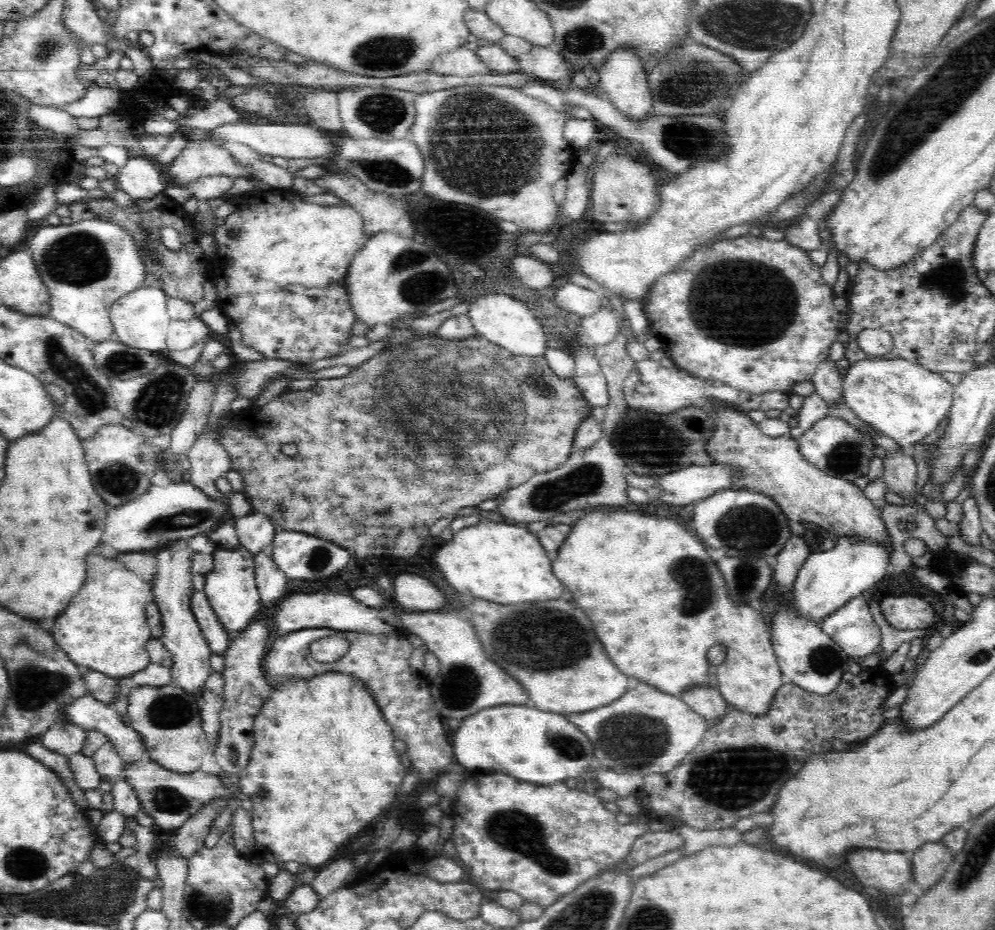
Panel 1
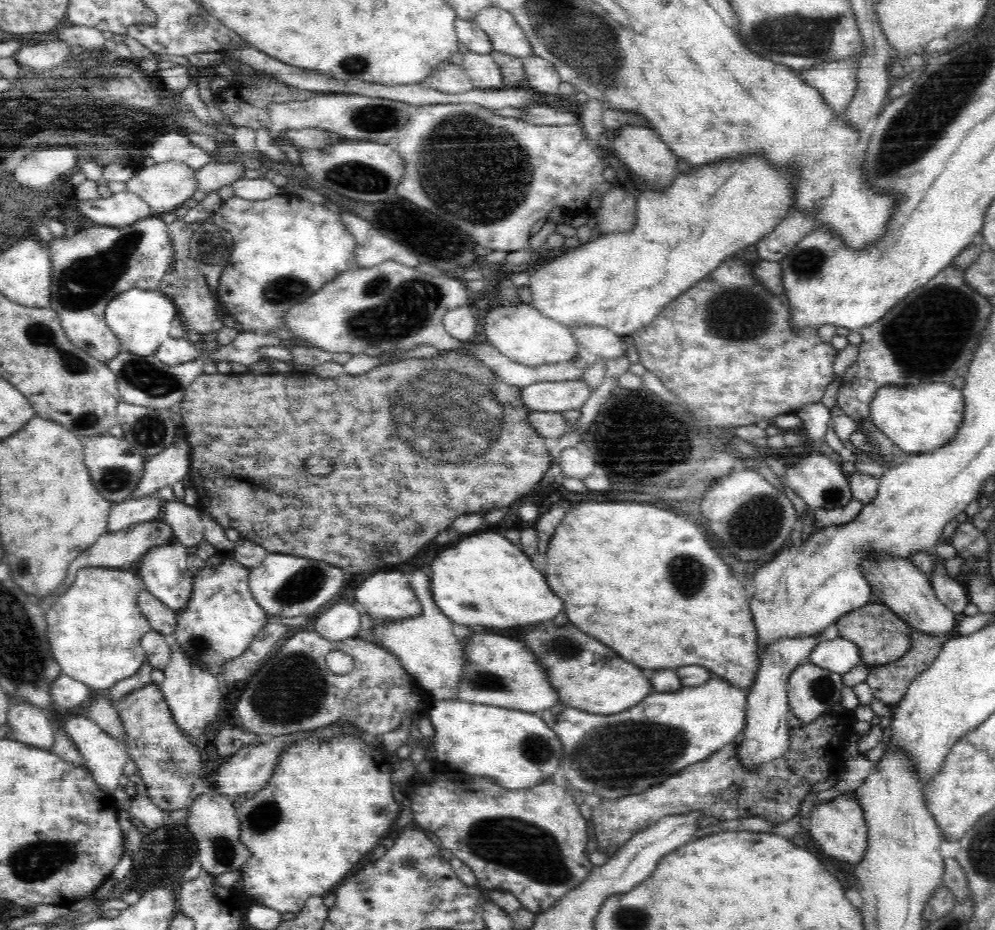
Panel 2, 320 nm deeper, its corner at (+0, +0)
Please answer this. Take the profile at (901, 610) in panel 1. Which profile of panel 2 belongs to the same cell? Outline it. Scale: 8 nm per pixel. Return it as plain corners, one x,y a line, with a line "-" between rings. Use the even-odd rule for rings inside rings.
870,602
842,616
835,622
833,631
835,635
851,640
861,651
862,664
872,668
894,662
908,652
912,627
900,615
894,614
888,606

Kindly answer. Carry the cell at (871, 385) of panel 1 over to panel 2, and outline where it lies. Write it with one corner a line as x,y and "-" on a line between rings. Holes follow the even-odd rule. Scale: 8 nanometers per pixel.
947,382
907,383
894,386
887,383
880,386
870,402
870,418
899,452
924,454
946,446
962,426
964,397
962,391

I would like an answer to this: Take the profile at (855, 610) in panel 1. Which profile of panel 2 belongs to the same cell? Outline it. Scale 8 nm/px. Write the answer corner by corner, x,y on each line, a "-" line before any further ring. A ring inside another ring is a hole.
833,635
819,642
809,654
809,662
840,675
848,673
861,660
861,651
849,639

